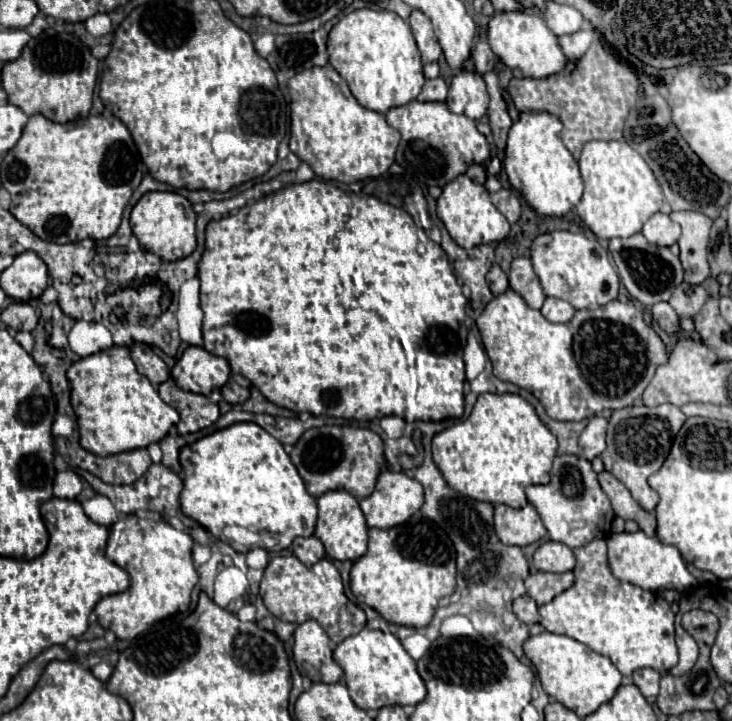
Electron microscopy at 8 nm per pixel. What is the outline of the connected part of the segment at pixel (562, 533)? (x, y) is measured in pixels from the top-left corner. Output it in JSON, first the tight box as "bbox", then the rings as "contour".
{"bbox":[525,456,615,548],"contour":[[[557,456],[551,470],[551,482],[545,486],[531,486],[525,494],[527,500],[537,508],[551,540],[577,548],[599,536],[607,538],[611,532],[615,514],[589,460],[579,456]]]}

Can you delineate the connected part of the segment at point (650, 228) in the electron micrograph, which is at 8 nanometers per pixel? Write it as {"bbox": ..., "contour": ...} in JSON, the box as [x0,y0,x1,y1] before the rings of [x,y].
{"bbox":[643,214,681,246],"contour":[[[653,214],[645,224],[643,224],[643,236],[657,246],[671,246],[679,240],[681,228],[675,224],[667,214]]]}

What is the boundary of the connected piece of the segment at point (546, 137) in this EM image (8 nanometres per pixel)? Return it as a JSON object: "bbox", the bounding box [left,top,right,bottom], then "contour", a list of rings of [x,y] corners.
{"bbox":[503,112,583,216],"contour":[[[521,112],[519,120],[509,128],[503,168],[511,186],[535,208],[541,216],[563,216],[583,196],[583,180],[579,164],[559,138],[563,124],[549,112]]]}

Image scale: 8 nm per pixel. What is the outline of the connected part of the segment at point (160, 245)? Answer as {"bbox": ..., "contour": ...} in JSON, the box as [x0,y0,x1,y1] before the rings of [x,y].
{"bbox":[131,192,195,262],"contour":[[[147,192],[131,212],[131,228],[141,248],[159,256],[165,262],[189,256],[195,246],[195,210],[191,202],[177,192]]]}

